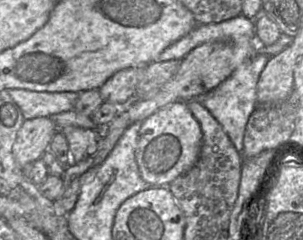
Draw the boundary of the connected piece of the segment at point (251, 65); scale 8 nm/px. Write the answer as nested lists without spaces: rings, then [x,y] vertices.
[[[257,54],[247,58],[225,81],[203,96],[201,104],[219,122],[240,155],[243,153],[244,133],[248,119],[257,106],[258,80],[271,57],[266,54]]]

